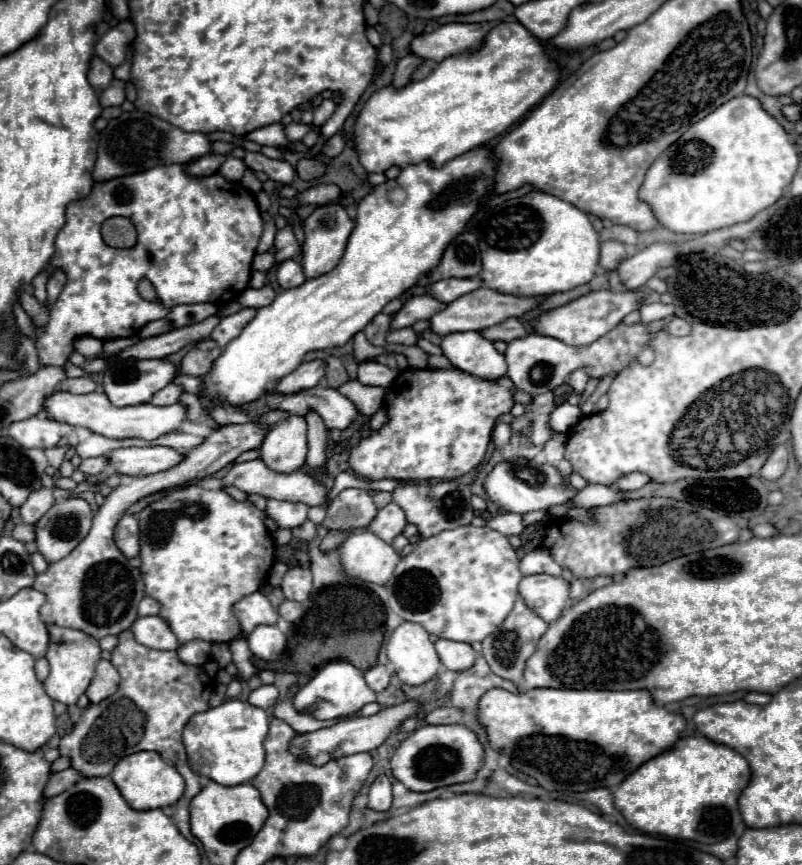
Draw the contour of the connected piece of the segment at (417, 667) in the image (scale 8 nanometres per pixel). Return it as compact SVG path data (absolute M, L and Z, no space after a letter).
M403 622L387 644L387 656L401 682L417 686L433 680L441 672L441 660L435 652L437 638L413 622Z

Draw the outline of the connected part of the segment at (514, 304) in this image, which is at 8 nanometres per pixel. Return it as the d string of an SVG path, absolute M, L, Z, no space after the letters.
M479 288L479 290L473 290L457 300L453 300L445 310L437 312L435 316L431 316L429 320L429 326L435 334L439 334L441 338L447 336L447 334L453 334L453 332L467 332L467 330L483 330L483 328L489 328L489 326L495 326L499 324L501 320L505 318L511 318L511 316L521 316L529 310L533 310L533 306L537 304L539 300L537 298L521 298L521 296L511 296L511 294L501 294L501 292L495 292L495 290L489 290L489 288Z

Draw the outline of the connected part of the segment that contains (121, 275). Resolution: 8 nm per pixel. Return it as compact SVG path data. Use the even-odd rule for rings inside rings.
M165 164L145 172L119 176L105 182L95 182L89 196L75 200L67 208L67 222L55 240L55 254L47 268L33 280L33 296L39 302L47 300L47 280L53 268L63 268L67 282L51 306L47 326L37 330L37 352L43 366L63 366L73 352L73 340L79 336L93 336L99 340L135 336L147 322L161 320L169 308L179 304L225 304L235 300L251 278L251 260L263 232L263 220L257 208L255 194L241 182L225 180L219 172L211 176L191 176L185 172L187 164ZM111 216L125 216L135 224L137 244L133 248L111 248L101 238L101 224ZM147 278L159 302L147 302L139 296L139 280Z

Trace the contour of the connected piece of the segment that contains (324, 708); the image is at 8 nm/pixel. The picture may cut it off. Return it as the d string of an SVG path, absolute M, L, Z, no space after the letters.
M337 660L337 662L329 662L325 664L319 674L305 684L297 696L293 698L293 706L295 710L305 710L309 706L317 706L313 718L317 720L329 720L329 718L337 718L337 716L349 716L353 712L357 712L361 706L375 702L375 692L367 686L363 672L357 670L351 662L345 660Z

